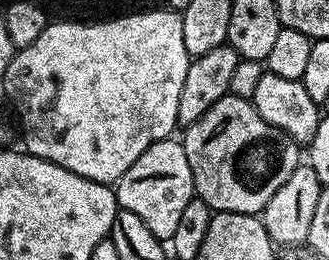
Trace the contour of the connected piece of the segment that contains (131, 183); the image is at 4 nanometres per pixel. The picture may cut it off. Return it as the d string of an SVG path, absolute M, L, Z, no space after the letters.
M172 137L149 145L149 149L125 169L113 190L122 210L141 217L141 222L153 232L153 237L170 241L185 213L185 205L196 198L193 169L189 169L189 157L185 157L182 142Z

